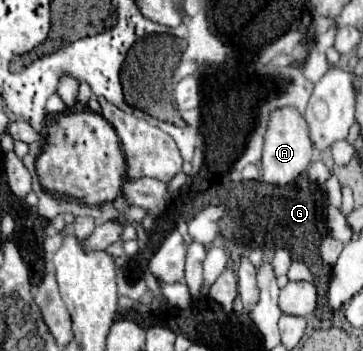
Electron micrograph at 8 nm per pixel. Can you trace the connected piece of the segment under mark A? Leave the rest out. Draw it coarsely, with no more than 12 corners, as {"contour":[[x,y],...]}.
{"contour":[[292,108],[268,122],[262,180],[286,186],[308,168],[312,140]]}

